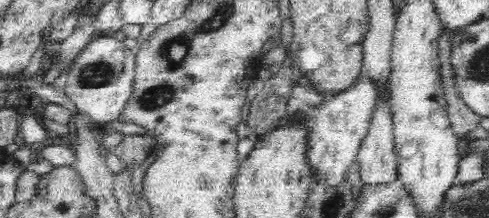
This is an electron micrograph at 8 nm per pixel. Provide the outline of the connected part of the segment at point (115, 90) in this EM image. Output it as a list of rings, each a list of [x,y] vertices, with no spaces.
[[[114,36],[95,37],[70,64],[61,90],[91,122],[103,124],[118,120],[133,93],[135,58],[136,54]]]

